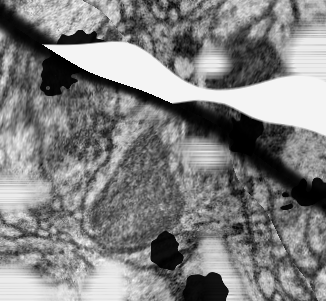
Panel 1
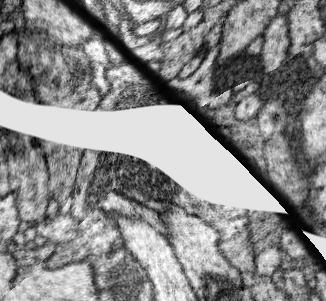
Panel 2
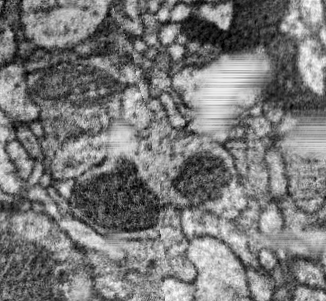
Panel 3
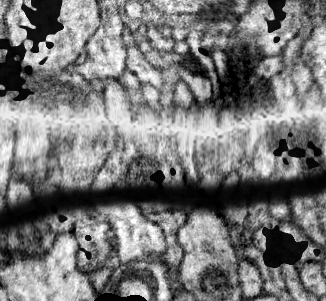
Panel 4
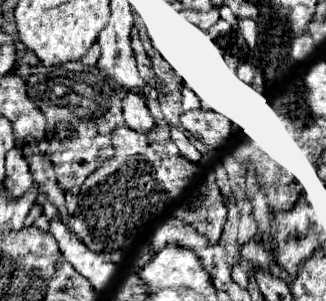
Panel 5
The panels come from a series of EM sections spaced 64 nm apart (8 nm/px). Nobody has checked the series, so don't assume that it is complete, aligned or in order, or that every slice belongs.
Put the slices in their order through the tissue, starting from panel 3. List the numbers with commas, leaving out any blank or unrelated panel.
3, 5, 4, 1, 2

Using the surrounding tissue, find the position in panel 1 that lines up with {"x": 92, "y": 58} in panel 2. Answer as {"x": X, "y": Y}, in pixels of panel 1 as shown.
{"x": 96, "y": 103}

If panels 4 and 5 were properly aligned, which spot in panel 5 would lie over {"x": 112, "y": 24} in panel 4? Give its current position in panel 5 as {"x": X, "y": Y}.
{"x": 122, "y": 22}

